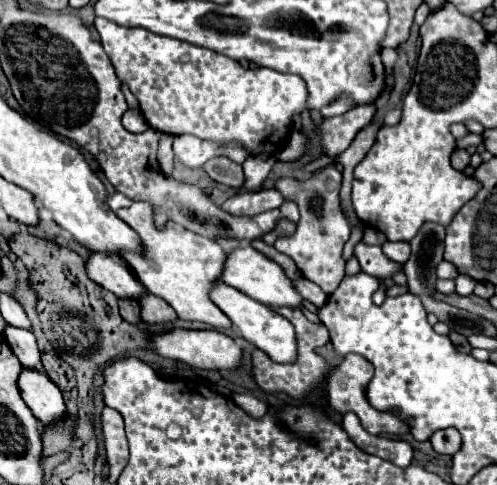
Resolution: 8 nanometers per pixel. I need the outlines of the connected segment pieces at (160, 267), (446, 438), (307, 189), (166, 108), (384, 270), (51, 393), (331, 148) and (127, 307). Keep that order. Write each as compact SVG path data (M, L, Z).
M122 194L110 196L108 206L142 238L144 254L126 254L124 260L150 294L166 300L182 320L196 320L212 328L232 328L230 318L210 300L210 292L222 282L222 266L226 264L226 252L216 240L198 236L174 222L158 228L152 204L132 202Z
M446 428L446 430L438 430L432 434L430 438L434 450L438 454L448 454L448 456L454 456L454 452L458 452L460 444L462 444L462 438L460 438L460 432L454 430L454 428Z
M328 166L322 174L308 178L304 182L294 178L280 178L276 182L276 188L282 192L282 196L292 196L300 208L300 222L292 236L280 236L274 242L274 248L286 256L290 256L304 278L318 284L328 296L338 288L340 280L344 278L344 258L342 248L346 240L350 238L350 226L340 210L340 184L342 184L342 172Z
M104 18L94 20L94 28L100 34L100 42L104 52L108 54L116 76L122 84L130 88L130 92L140 102L140 112L146 122L164 134L194 134L202 140L218 142L218 144L242 144L242 148L250 156L276 156L288 142L290 128L294 124L294 116L308 110L308 88L304 80L296 74L282 74L270 68L242 68L236 60L222 56L214 50L202 50L194 44L158 36L146 28L126 28L114 24Z
M358 242L354 252L360 262L360 268L376 278L392 278L396 272L402 272L402 264L386 258L380 246L366 246Z
M22 370L18 388L28 408L46 428L52 424L62 424L68 418L68 408L64 404L60 388L42 372Z
M364 104L354 110L348 110L342 116L326 118L318 126L326 154L336 156L336 154L344 152L350 146L350 142L354 140L354 136L358 134L358 130L362 130L366 124L370 124L370 120L374 118L374 112L376 112L374 104Z
M120 300L120 314L130 324L140 324L140 304L136 300Z

